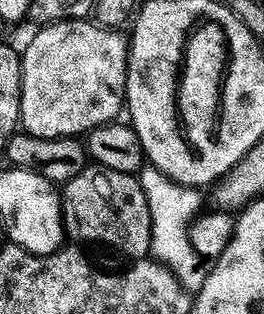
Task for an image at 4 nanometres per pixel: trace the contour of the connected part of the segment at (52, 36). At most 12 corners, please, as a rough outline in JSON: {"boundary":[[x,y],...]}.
{"boundary":[[50,22],[22,50],[20,121],[87,135],[125,101],[125,35]]}

